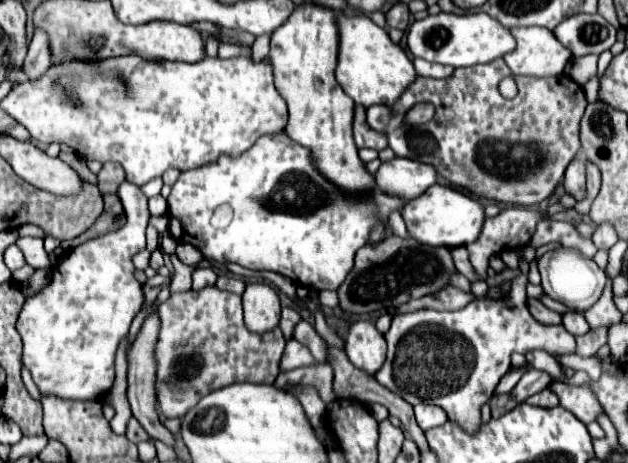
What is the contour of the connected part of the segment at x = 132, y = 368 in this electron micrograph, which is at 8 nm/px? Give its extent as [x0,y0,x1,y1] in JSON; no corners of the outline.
[128,312,174,446]

